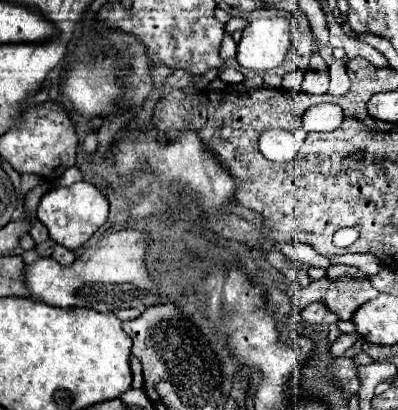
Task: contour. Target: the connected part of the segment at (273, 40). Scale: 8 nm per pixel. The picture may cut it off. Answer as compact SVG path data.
M284 17L252 21L238 43L236 61L252 71L268 71L278 67L292 47L290 21Z

